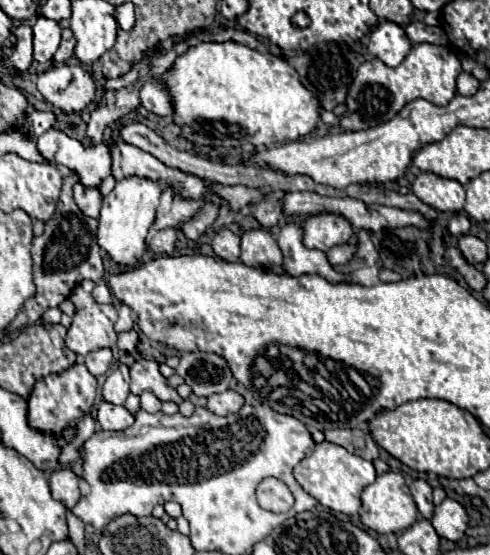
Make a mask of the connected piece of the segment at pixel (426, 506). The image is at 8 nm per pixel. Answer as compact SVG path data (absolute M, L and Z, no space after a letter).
M414 480L410 484L410 492L416 500L416 506L420 510L420 514L430 520L432 518L432 510L434 510L434 504L432 504L432 486L426 482L426 480Z

